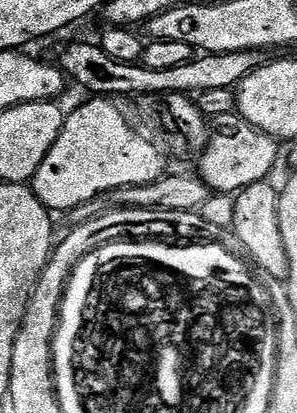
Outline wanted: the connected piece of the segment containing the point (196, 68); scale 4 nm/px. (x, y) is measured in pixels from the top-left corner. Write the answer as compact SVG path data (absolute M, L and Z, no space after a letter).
M94 42L71 43L60 53L59 60L57 60L58 66L70 82L72 79L77 86L91 91L87 93L95 97L120 97L119 95L170 97L211 89L235 89L245 77L252 75L267 62L269 62L269 55L266 51L242 51L228 55L203 53L192 58L191 62L185 65L177 65L177 69L149 69L143 66L142 62L113 61L113 57L109 57L109 53L102 51Z

